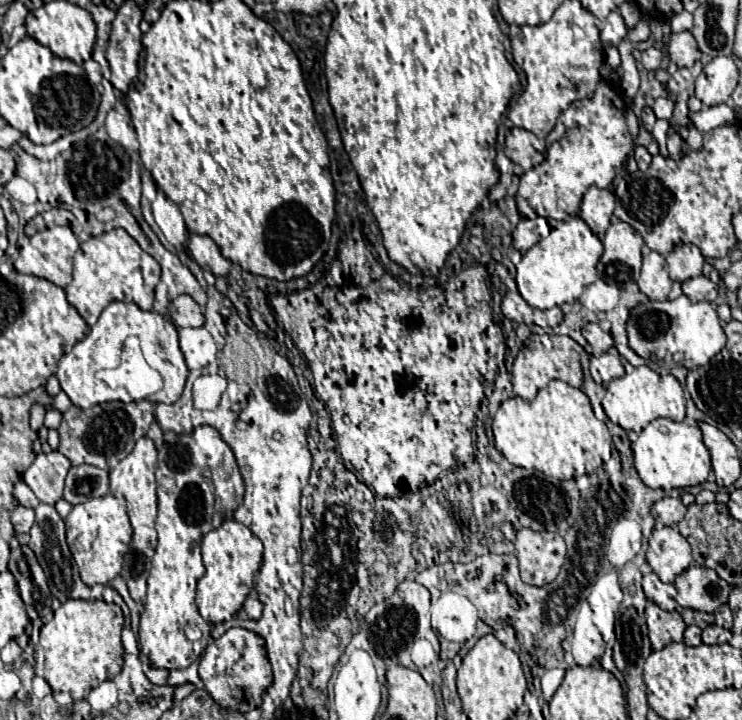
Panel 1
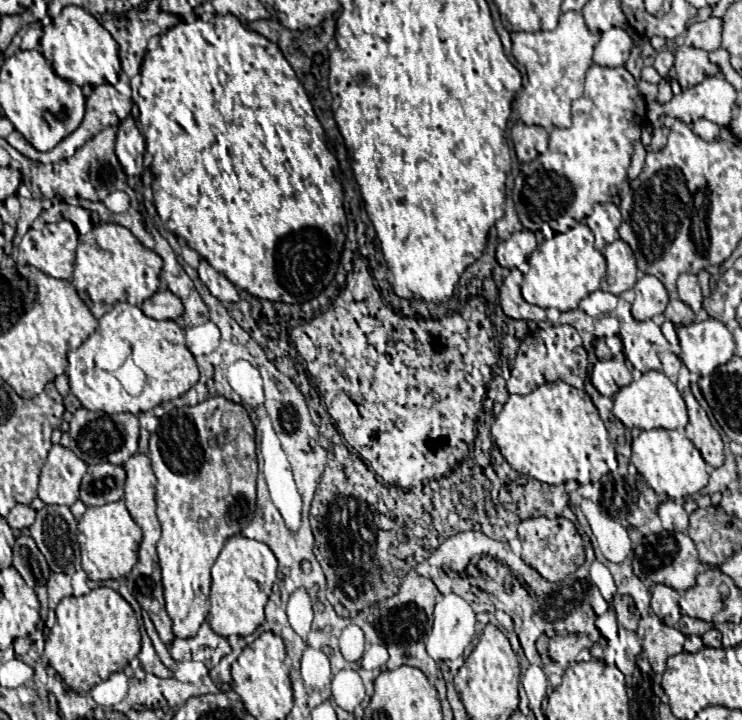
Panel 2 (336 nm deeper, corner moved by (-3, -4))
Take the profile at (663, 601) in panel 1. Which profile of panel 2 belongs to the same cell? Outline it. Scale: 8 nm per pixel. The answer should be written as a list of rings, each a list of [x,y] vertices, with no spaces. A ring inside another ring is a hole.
[[[654,584],[651,589],[651,612],[656,612],[660,620],[668,626],[678,626],[680,622],[680,594],[664,584]]]

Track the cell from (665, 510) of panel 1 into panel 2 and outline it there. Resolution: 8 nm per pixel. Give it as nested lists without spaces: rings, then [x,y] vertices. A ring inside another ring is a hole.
[[[666,500],[658,508],[658,516],[662,520],[662,526],[666,530],[680,530],[684,532],[688,528],[688,514],[680,502]]]

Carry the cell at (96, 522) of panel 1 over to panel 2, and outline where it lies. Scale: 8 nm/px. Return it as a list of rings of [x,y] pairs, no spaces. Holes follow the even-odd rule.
[[[122,500],[104,506],[88,506],[78,522],[78,544],[82,552],[82,568],[90,580],[102,582],[126,576],[138,560],[138,546],[142,540],[140,526],[130,518]]]

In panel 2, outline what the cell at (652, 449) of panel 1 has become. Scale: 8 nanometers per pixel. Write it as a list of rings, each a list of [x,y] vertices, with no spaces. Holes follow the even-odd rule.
[[[648,430],[640,432],[632,442],[630,462],[646,478],[646,482],[656,490],[656,494],[666,494],[672,500],[682,500],[700,492],[708,484],[708,464],[704,462],[700,450],[678,430]]]

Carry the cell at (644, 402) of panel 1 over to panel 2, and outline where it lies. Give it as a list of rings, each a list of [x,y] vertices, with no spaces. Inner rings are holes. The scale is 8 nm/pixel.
[[[646,372],[642,374],[640,380],[634,380],[628,386],[620,388],[620,392],[614,396],[612,414],[626,428],[638,428],[638,430],[654,430],[654,428],[682,430],[688,424],[688,414],[682,394],[678,392],[676,384],[672,384],[662,372]]]

